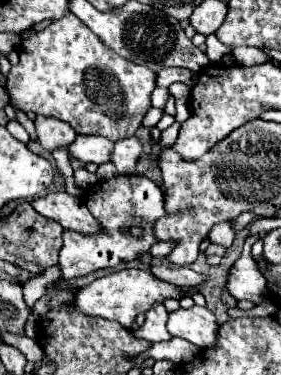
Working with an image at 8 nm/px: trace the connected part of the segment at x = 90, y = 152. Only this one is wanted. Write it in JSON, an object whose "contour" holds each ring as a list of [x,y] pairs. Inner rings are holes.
{"contour":[[[77,136],[77,140],[69,148],[71,156],[81,162],[95,162],[105,164],[111,160],[113,142],[103,136]]]}

